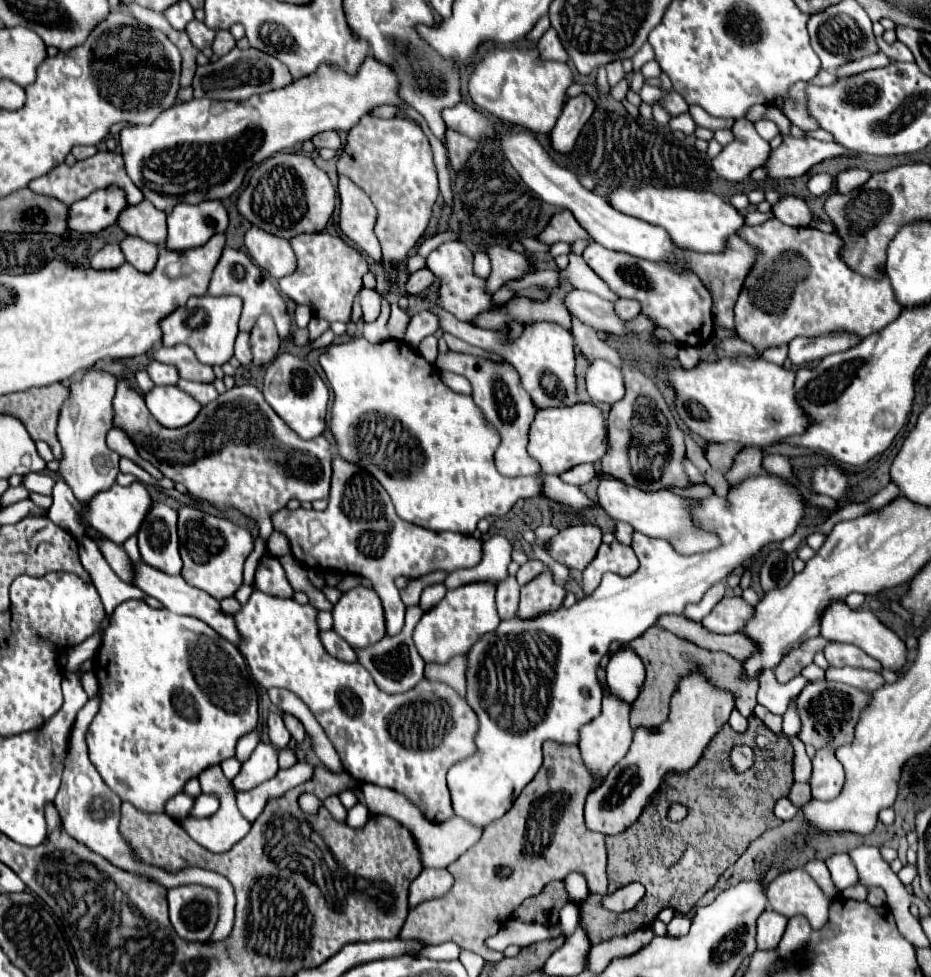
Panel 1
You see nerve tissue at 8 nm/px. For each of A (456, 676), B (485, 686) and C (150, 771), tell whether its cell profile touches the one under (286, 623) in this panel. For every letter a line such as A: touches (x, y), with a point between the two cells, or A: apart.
A: touches (445, 684)
B: touches (464, 757)
C: touches (246, 664)

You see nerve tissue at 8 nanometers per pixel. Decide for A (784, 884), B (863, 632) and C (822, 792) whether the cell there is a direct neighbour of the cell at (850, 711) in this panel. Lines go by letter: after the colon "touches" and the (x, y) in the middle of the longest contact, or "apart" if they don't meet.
A: apart
B: apart
C: touches (819, 746)

